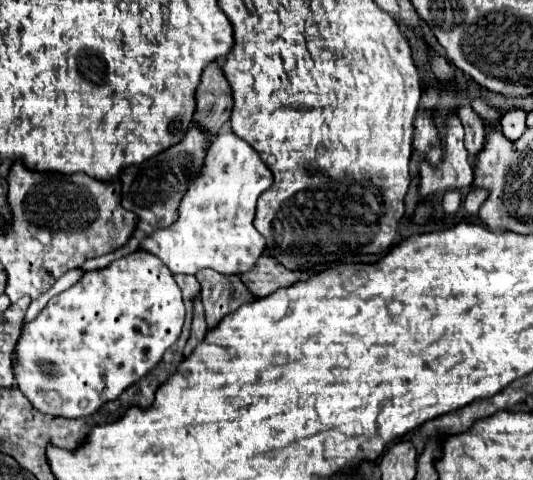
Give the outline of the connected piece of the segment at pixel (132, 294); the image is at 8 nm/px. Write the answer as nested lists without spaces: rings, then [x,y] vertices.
[[[132,252],[110,266],[86,272],[70,290],[54,296],[46,308],[22,328],[16,342],[16,386],[36,406],[36,410],[62,418],[84,418],[94,414],[104,402],[116,400],[132,382],[152,370],[164,352],[178,340],[186,310],[182,292],[172,272],[160,258]]]

